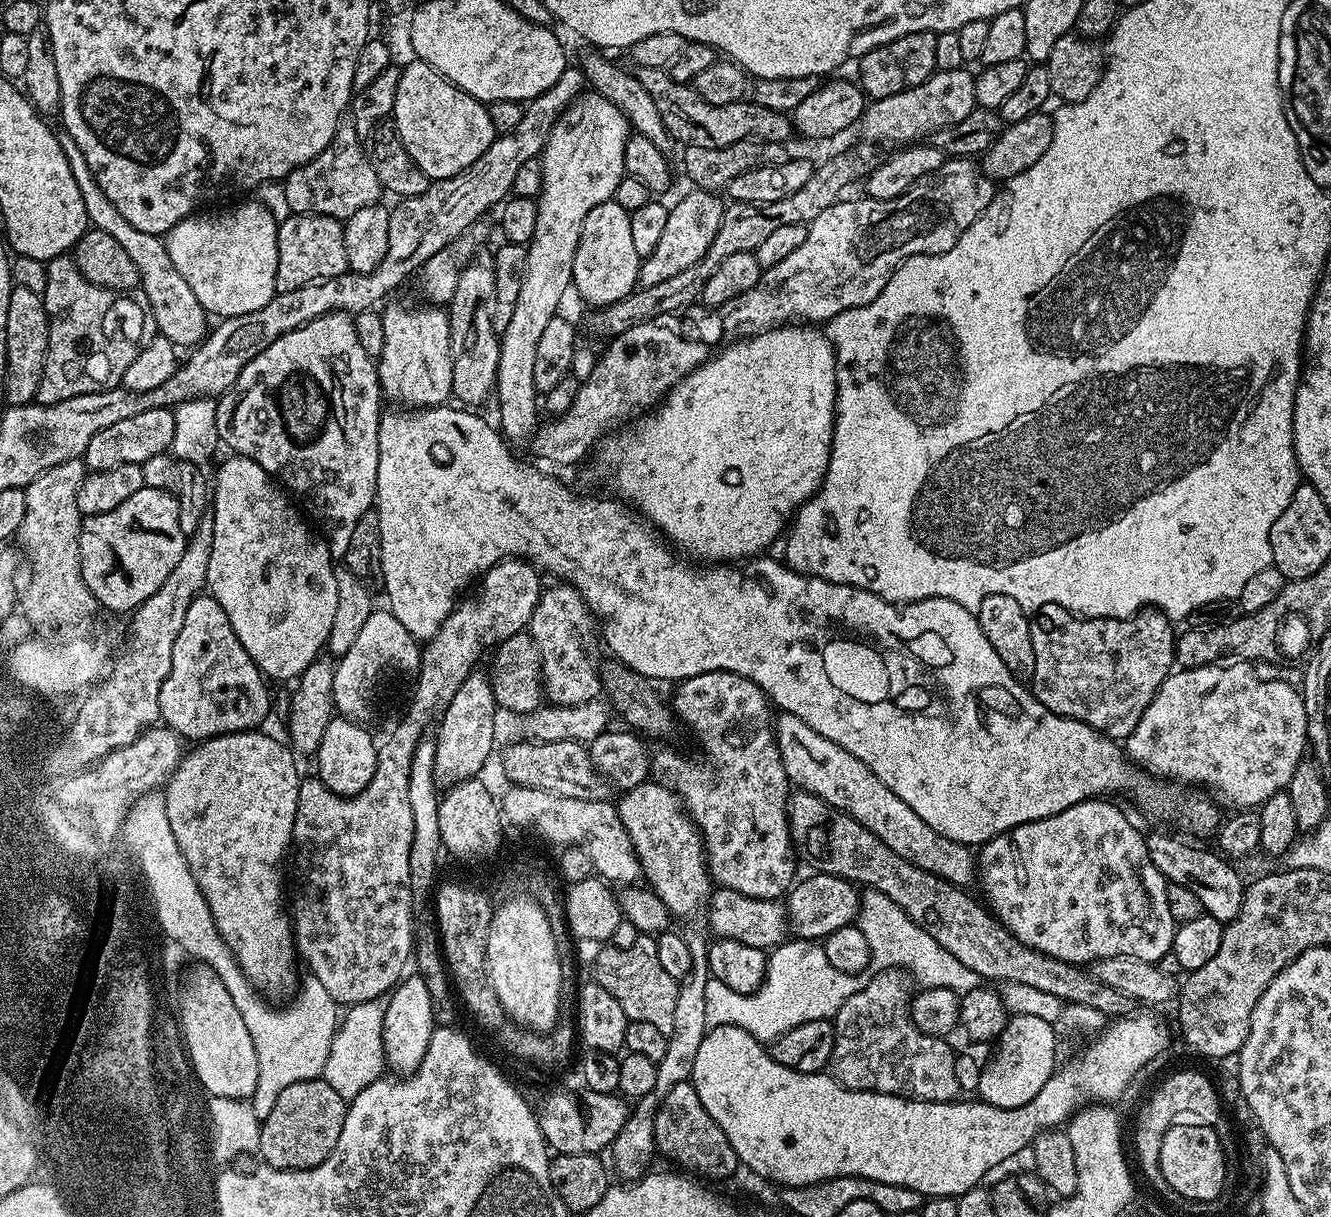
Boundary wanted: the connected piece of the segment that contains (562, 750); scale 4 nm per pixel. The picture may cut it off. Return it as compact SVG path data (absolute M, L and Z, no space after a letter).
M527 738L521 741L521 744L510 745L504 752L504 772L512 779L513 785L562 794L564 798L609 799L610 785L594 766L587 747L581 741L533 742Z

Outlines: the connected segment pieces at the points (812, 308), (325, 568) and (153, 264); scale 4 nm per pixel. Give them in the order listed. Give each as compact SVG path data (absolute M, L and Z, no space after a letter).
M948 158L945 159L942 166L938 166L938 170L926 174L926 178L918 178L918 182L914 182L914 186L910 186L902 194L898 194L898 198L890 198L889 200L874 200L871 198L846 200L847 198L840 198L836 203L827 206L826 210L822 211L822 214L818 214L807 225L806 242L802 242L802 246L798 246L798 250L794 250L789 257L784 258L782 262L778 262L778 266L763 269L760 274L760 281L753 288L744 291L742 295L732 300L732 303L728 306L730 312L724 320L724 324L728 328L736 328L740 324L741 330L744 331L741 333L749 336L757 331L771 331L783 320L788 322L820 322L816 320L831 322L835 316L842 314L846 310L864 308L870 302L874 302L874 298L878 298L878 294L882 294L886 282L890 282L890 278L898 270L898 266L902 266L915 256L937 256L956 245L958 238L962 238L962 234L966 234L968 227L984 213L985 208L990 206L990 202L995 198L997 191L997 185L984 173L983 167L975 159Z
M235 454L229 457L221 462L216 476L214 472L214 487L210 492L212 549L206 588L218 606L226 610L226 618L230 618L238 642L242 642L246 654L250 654L265 677L272 682L292 682L325 651L337 613L334 557L327 543L310 527L301 509L287 500L285 489L262 470L258 462Z
M65 131L59 133L59 138L62 150L70 162L70 174L74 174L74 182L78 182L78 191L82 194L82 206L86 206L89 225L110 234L110 238L114 238L114 242L118 242L122 250L130 254L130 262L134 262L134 266L140 271L138 288L148 304L151 323L156 323L155 331L165 336L177 349L195 349L210 331L210 314L204 309L202 302L198 302L194 290L190 290L190 285L186 283L186 278L182 278L182 274L174 270L167 243L161 237L130 226L130 222L126 222L126 218L118 214L114 202L110 202L110 198L102 194L102 186L98 186L90 166L86 166L86 158L82 158L78 142L74 142L74 138L70 138L70 134Z

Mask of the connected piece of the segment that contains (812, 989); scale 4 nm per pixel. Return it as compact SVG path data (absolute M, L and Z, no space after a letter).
M792 948L792 952L796 952L796 956L788 960L788 968L776 968L776 960L768 956L766 978L757 992L738 994L730 990L730 986L709 979L704 991L708 1027L738 1026L761 1042L771 1042L794 1030L794 1026L835 1017L838 1009L866 983L863 975L851 976L834 970L825 953L808 960L808 956L804 956L808 948Z

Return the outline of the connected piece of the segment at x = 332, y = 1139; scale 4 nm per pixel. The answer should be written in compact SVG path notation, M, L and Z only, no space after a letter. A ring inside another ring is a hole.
M323 1078L286 1086L286 1090L278 1094L278 1102L274 1102L274 1110L270 1110L261 1123L259 1159L267 1167L287 1172L317 1168L332 1153L334 1146L338 1146L338 1134L342 1134L347 1113L346 1100Z

